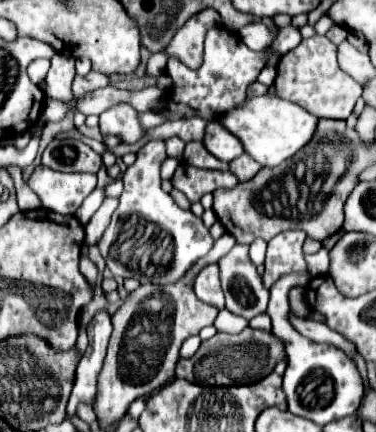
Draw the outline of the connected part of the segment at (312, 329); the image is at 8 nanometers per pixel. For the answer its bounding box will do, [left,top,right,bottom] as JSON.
[289,312,355,358]

